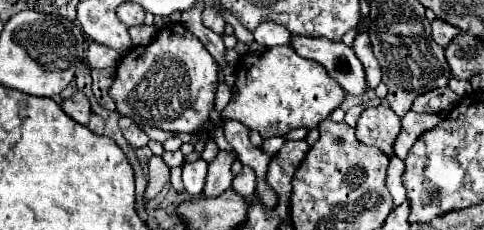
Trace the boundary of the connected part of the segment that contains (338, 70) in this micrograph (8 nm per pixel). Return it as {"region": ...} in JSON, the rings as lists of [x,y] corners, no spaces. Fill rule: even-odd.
{"region":[[[293,35],[293,49],[303,57],[321,63],[345,93],[361,97],[369,91],[363,65],[345,43],[335,43],[325,37]]]}

